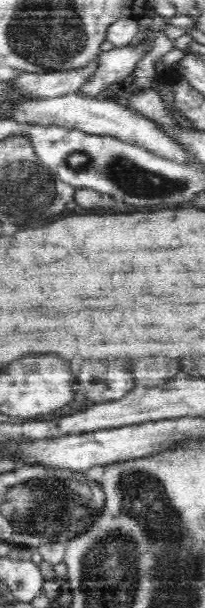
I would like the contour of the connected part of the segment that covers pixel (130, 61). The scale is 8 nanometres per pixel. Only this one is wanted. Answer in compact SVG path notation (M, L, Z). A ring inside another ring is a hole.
M138 38L135 43L102 52L94 76L85 82L77 95L96 98L111 85L122 82L135 71L138 61L150 49L150 38Z

